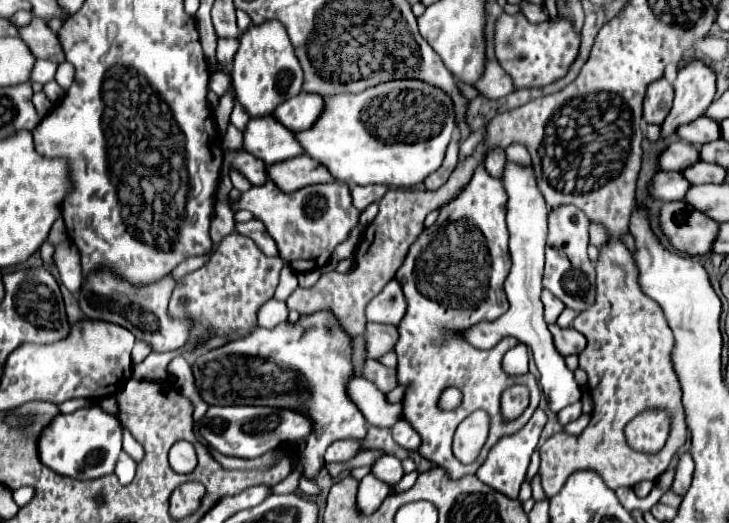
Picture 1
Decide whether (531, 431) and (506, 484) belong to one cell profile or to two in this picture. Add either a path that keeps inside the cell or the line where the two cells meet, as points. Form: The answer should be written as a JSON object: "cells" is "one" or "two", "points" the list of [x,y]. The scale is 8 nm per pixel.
{"cells":"one","points":[[523,461]]}

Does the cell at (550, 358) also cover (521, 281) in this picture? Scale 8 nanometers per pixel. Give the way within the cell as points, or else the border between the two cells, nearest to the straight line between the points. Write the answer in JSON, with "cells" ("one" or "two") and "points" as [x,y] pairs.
{"cells":"one","points":[[548,355],[529,333]]}

